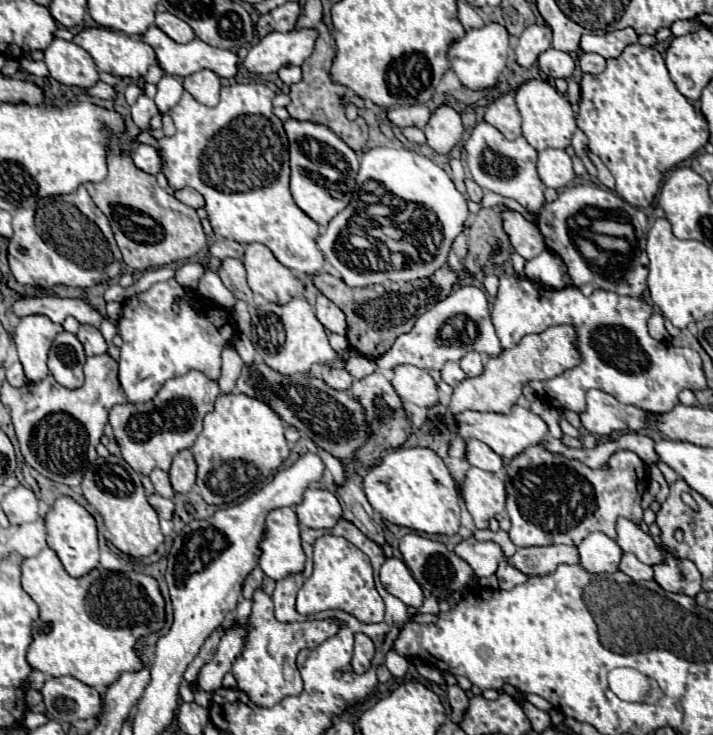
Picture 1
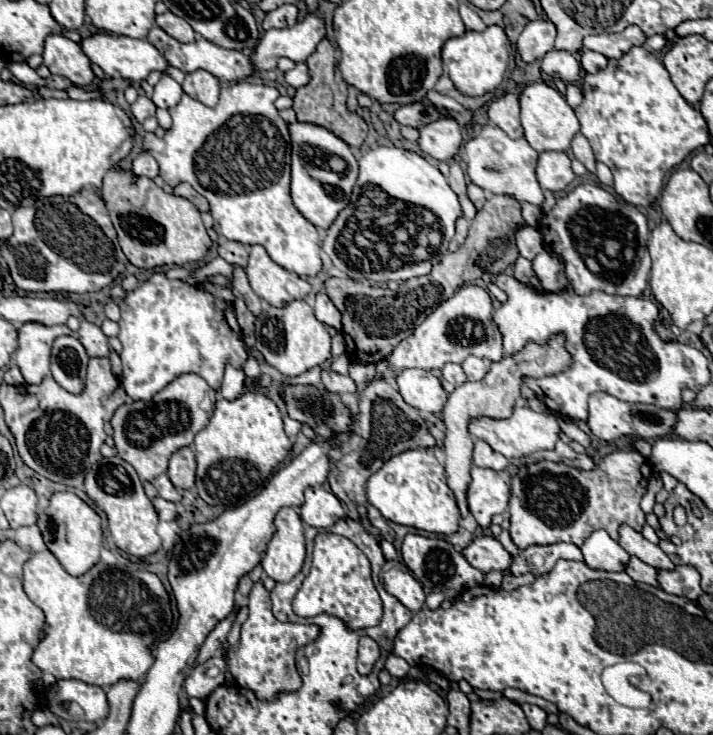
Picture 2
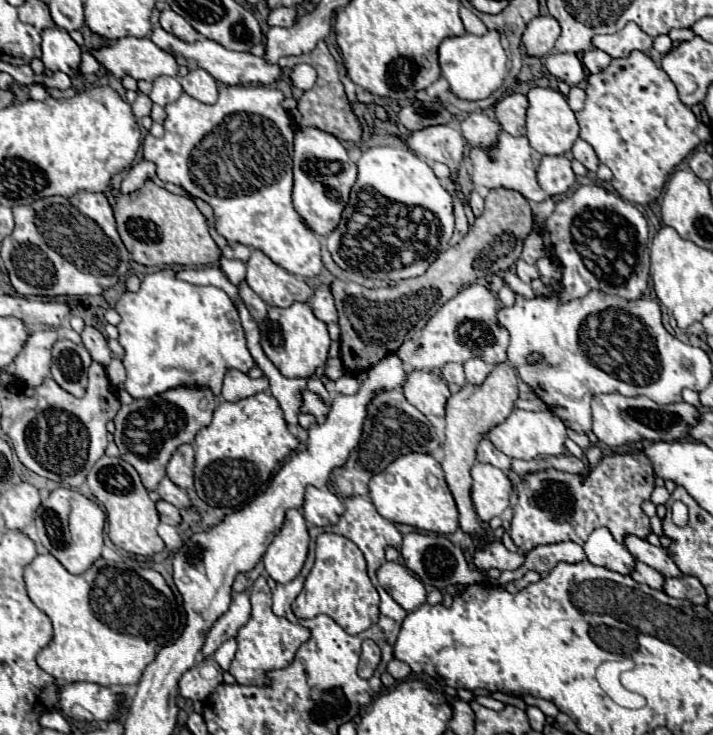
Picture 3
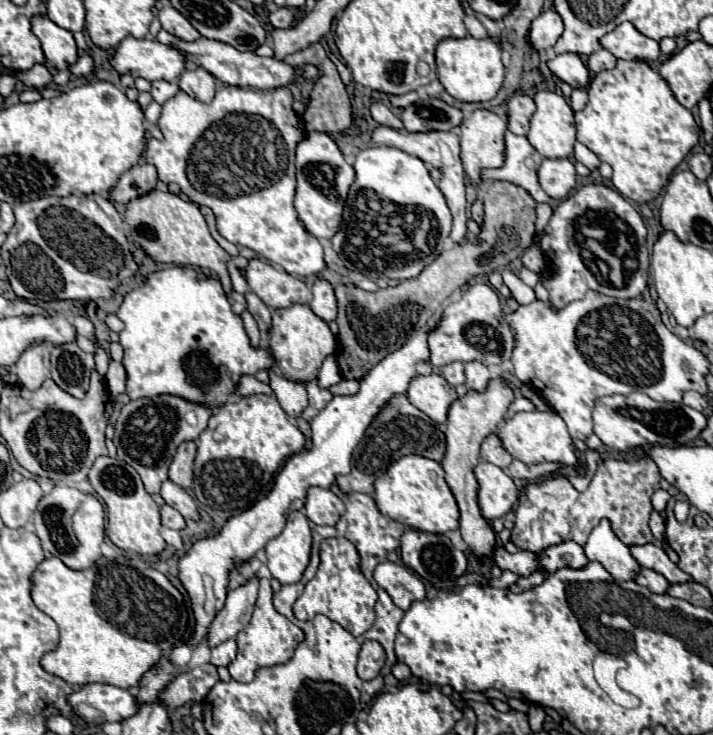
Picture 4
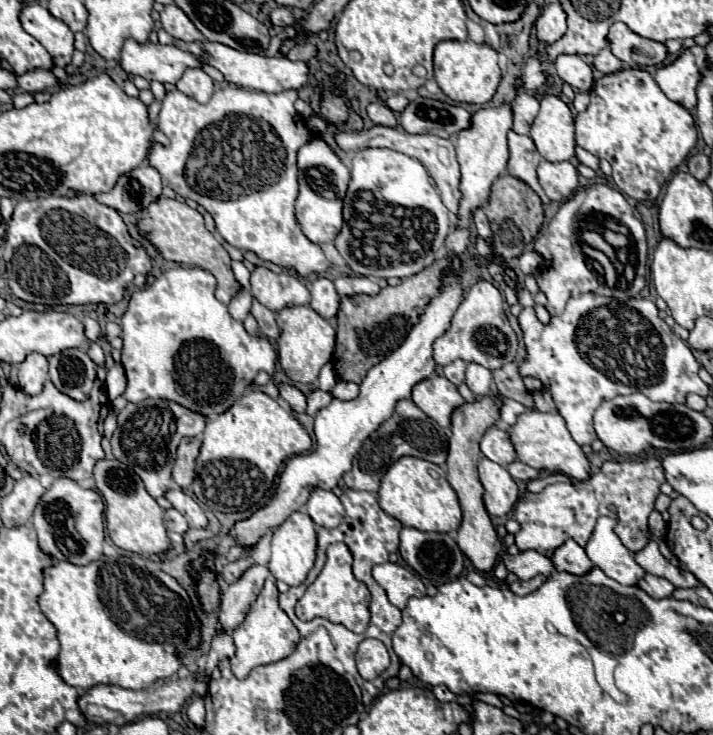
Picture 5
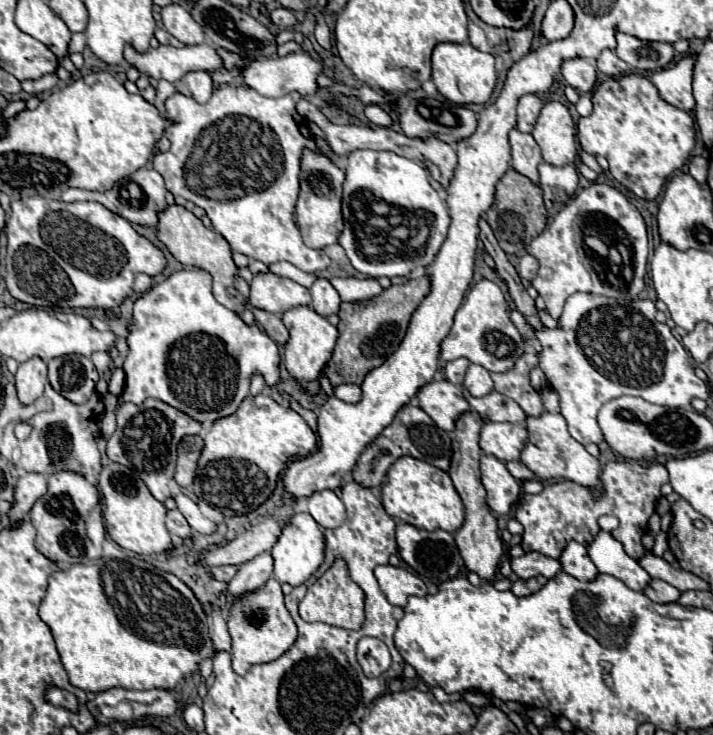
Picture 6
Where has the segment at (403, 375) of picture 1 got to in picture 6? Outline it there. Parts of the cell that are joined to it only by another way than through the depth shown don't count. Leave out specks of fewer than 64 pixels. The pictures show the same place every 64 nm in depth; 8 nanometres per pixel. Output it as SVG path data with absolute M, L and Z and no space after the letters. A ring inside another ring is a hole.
M434 380L426 384L426 388L420 388L418 402L420 402L420 408L442 430L454 430L456 418L462 412L470 410L466 398L462 396L462 390L456 384L450 384L448 380Z

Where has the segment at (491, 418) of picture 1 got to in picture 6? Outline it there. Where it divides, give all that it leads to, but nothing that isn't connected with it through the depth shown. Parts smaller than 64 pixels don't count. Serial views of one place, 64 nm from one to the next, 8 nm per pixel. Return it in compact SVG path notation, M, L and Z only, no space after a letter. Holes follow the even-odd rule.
M542 412L540 416L526 416L524 422L526 430L528 430L528 442L522 448L522 456L520 460L542 480L572 480L576 484L588 486L592 488L594 496L600 496L600 462L598 458L590 456L584 446L580 442L576 442L566 428L566 420L562 414L550 414L550 412Z

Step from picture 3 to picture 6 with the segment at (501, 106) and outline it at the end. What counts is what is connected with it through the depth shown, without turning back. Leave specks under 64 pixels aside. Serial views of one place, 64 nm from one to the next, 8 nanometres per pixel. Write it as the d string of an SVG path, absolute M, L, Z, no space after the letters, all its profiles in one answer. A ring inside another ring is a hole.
M526 94L518 100L518 124L516 124L516 128L520 132L532 132L536 118L538 118L538 102L542 108L544 102L538 100L538 96L534 96L534 94Z

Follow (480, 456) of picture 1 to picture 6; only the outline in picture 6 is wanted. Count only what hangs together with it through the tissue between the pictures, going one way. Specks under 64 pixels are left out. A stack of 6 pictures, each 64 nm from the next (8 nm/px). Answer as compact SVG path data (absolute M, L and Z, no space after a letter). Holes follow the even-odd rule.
M486 422L480 436L480 448L496 460L510 462L520 458L520 450L526 442L526 430L522 424Z

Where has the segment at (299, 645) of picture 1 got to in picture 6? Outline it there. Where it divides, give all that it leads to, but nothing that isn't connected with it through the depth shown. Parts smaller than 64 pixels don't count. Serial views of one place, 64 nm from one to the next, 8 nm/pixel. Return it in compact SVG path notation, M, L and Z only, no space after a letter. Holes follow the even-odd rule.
M270 578L266 586L240 600L226 602L228 630L232 636L232 668L236 674L246 674L250 666L264 664L280 658L296 642L296 624L284 608L284 596L280 582Z

